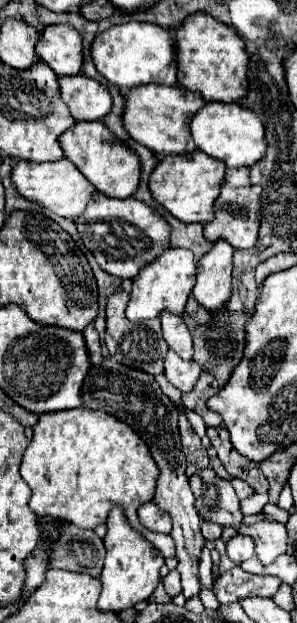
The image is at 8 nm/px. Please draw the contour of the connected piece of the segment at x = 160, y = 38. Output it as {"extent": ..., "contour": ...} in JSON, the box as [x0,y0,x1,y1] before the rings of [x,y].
{"extent":[90,21,176,91],"contour":[[[130,21],[122,25],[112,25],[110,29],[96,35],[90,47],[90,55],[98,73],[122,91],[130,91],[132,87],[146,83],[176,83],[176,57],[172,37],[166,29],[154,23]]]}

